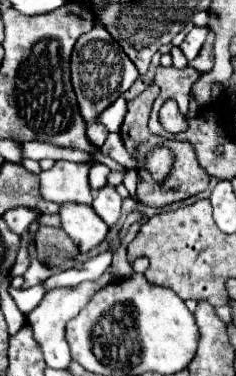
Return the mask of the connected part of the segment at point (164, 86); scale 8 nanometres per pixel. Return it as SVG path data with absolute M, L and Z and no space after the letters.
M159 66L157 72L155 72L155 84L161 88L155 104L153 104L153 110L151 110L151 118L149 118L149 130L159 130L161 124L159 124L159 108L165 104L165 100L173 98L179 106L179 110L187 116L189 114L189 92L191 92L191 86L197 82L199 78L199 72L193 70L193 68L163 68Z

